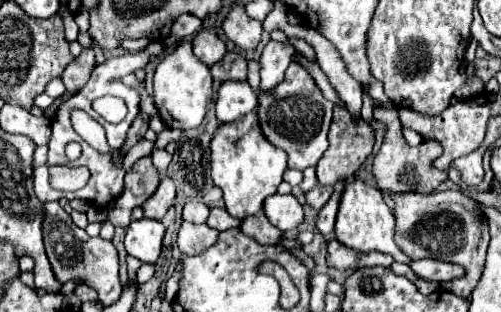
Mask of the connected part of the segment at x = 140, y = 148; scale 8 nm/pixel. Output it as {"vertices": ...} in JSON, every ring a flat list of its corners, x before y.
{"vertices":[[141,139,138,143,136,143,125,155,123,160,123,167,126,172,128,172,132,165,140,158,150,155,152,149,154,147,154,143]]}

